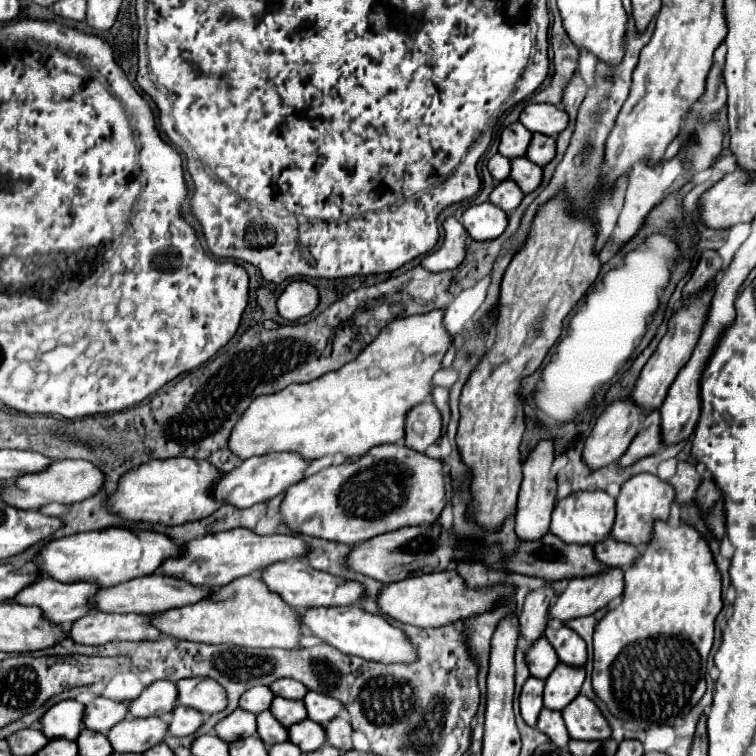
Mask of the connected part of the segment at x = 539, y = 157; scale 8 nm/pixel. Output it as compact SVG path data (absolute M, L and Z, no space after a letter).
M532 134L532 142L526 150L526 158L538 166L546 166L556 156L556 142L552 136Z

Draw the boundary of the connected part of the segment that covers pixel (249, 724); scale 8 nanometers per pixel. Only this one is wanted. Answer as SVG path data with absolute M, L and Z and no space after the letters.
M236 708L232 714L222 718L216 726L216 736L224 742L234 742L238 738L246 738L256 734L256 716L252 712L244 712Z

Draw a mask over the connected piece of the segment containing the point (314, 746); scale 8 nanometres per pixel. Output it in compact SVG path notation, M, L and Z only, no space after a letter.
M310 718L298 722L298 724L292 724L292 728L288 728L288 740L292 744L296 744L302 752L314 752L322 746L326 738L326 732L324 732L324 726L312 722Z

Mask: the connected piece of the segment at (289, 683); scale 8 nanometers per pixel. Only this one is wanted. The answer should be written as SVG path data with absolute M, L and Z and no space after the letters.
M280 678L280 680L272 682L270 690L274 692L274 696L282 696L282 698L290 698L290 700L302 700L304 694L308 692L304 684L296 682L292 678Z

